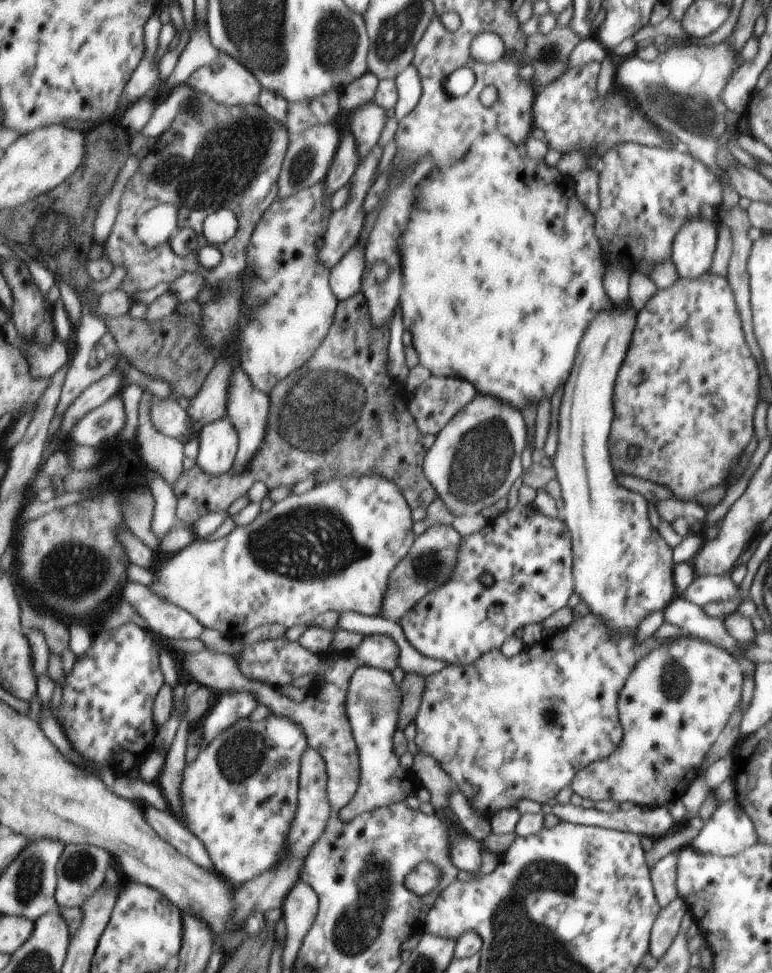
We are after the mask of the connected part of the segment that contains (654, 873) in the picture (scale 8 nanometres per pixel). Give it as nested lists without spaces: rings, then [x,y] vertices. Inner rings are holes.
[[[673,852],[663,856],[648,870],[651,872],[651,884],[660,908],[667,906],[673,898],[677,897],[675,868],[677,868],[677,856]]]

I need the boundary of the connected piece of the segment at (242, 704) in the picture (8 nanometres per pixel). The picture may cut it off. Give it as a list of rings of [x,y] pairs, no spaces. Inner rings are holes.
[[[226,692],[220,693],[215,697],[214,703],[208,715],[202,720],[200,728],[203,731],[205,746],[213,742],[215,736],[223,734],[223,730],[231,728],[235,722],[247,718],[253,714],[253,710],[259,706],[257,698],[247,692]]]

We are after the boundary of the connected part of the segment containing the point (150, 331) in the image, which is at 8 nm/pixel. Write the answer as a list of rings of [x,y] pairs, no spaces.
[[[196,299],[178,304],[178,308],[171,316],[159,322],[147,322],[129,316],[111,317],[98,316],[107,324],[118,352],[131,362],[137,369],[154,379],[165,380],[169,384],[175,382],[175,364],[181,364],[177,370],[177,396],[181,400],[190,402],[199,394],[200,388],[195,386],[191,378],[207,378],[215,368],[217,355],[209,344],[201,342],[203,332],[203,318],[201,318],[201,303]]]

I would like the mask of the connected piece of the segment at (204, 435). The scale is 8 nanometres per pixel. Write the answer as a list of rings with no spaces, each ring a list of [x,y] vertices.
[[[229,417],[209,422],[199,436],[198,465],[211,476],[221,476],[234,468],[239,450],[238,432]]]

